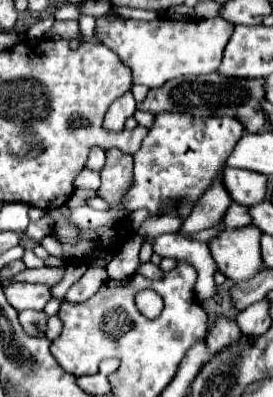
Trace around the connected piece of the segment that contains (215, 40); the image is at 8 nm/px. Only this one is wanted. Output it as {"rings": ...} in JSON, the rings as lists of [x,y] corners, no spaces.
{"rings":[[[98,19],[96,33],[102,43],[110,47],[122,63],[132,69],[134,83],[146,87],[162,87],[166,81],[180,75],[206,75],[218,70],[223,52],[234,33],[234,25],[220,19],[190,19],[190,21],[134,21],[134,19]]]}

